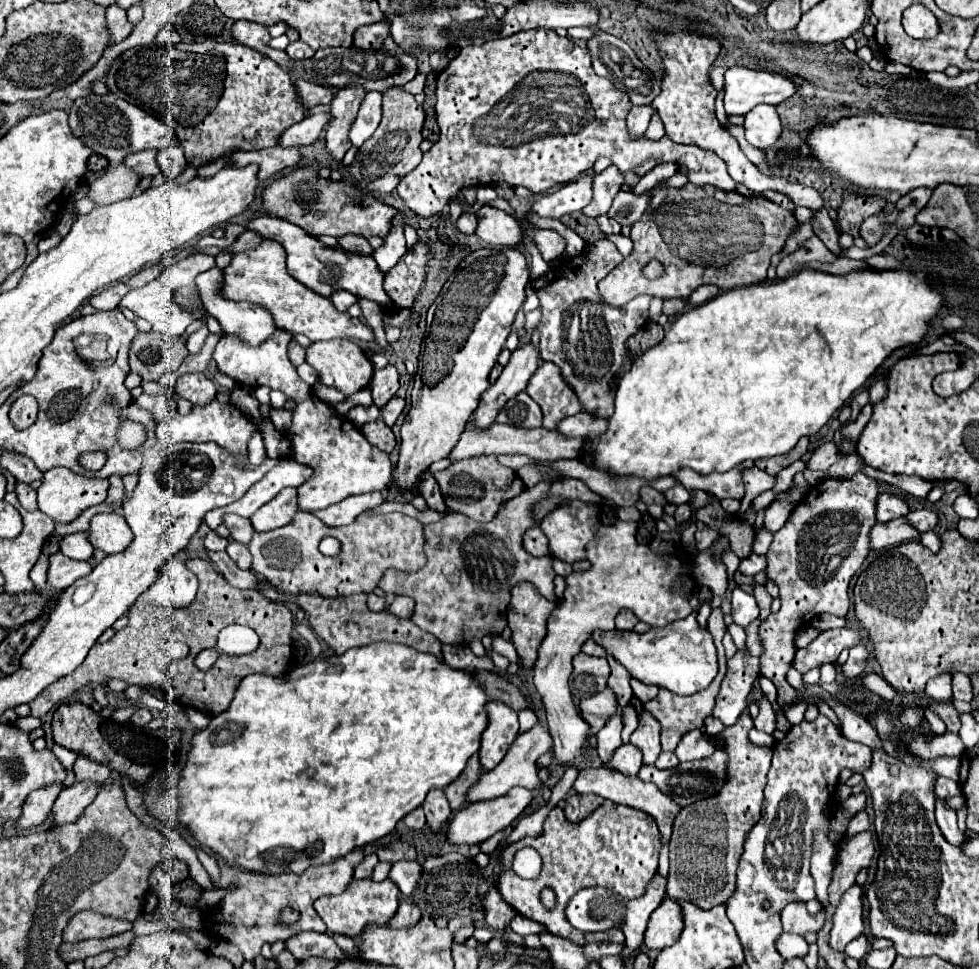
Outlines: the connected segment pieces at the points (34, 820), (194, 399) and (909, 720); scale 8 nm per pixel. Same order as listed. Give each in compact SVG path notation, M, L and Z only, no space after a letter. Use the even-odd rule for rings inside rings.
M46 786L42 790L34 790L28 794L22 813L16 821L18 828L38 828L52 812L52 804L56 802L56 796L60 794L60 786Z
M186 374L172 390L196 406L206 406L216 398L216 386L204 374Z
M910 706L910 708L904 708L900 712L900 722L904 726L918 726L920 718L922 718L922 710L918 706Z

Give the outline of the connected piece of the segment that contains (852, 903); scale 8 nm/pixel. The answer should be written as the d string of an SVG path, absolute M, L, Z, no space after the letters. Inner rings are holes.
M854 884L844 896L834 914L834 926L830 932L830 946L834 950L844 950L844 946L864 932L864 904L862 886Z

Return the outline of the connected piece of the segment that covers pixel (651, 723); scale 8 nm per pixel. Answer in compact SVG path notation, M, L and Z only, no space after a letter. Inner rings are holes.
M642 708L640 724L632 732L630 742L642 750L644 764L654 764L656 762L656 758L660 754L660 732L662 732L660 722L648 710Z

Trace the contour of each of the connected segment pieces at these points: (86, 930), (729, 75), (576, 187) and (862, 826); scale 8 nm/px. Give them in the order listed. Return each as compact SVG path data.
M84 910L68 922L64 930L64 942L80 942L88 938L108 938L108 936L122 934L126 930L132 930L132 924L126 920L116 920L116 918L108 918L108 916Z
M728 68L724 74L724 108L726 114L746 114L756 104L780 104L794 94L794 84L770 72L758 72L748 68Z
M582 174L578 180L568 182L560 190L536 200L532 204L532 212L538 216L562 218L564 214L584 210L592 200L592 184L594 184L594 176Z
M862 810L862 812L858 812L858 814L856 814L856 816L850 820L850 824L848 824L848 830L846 830L844 838L852 838L854 834L866 831L868 828L870 828L870 820L868 820L868 814Z

